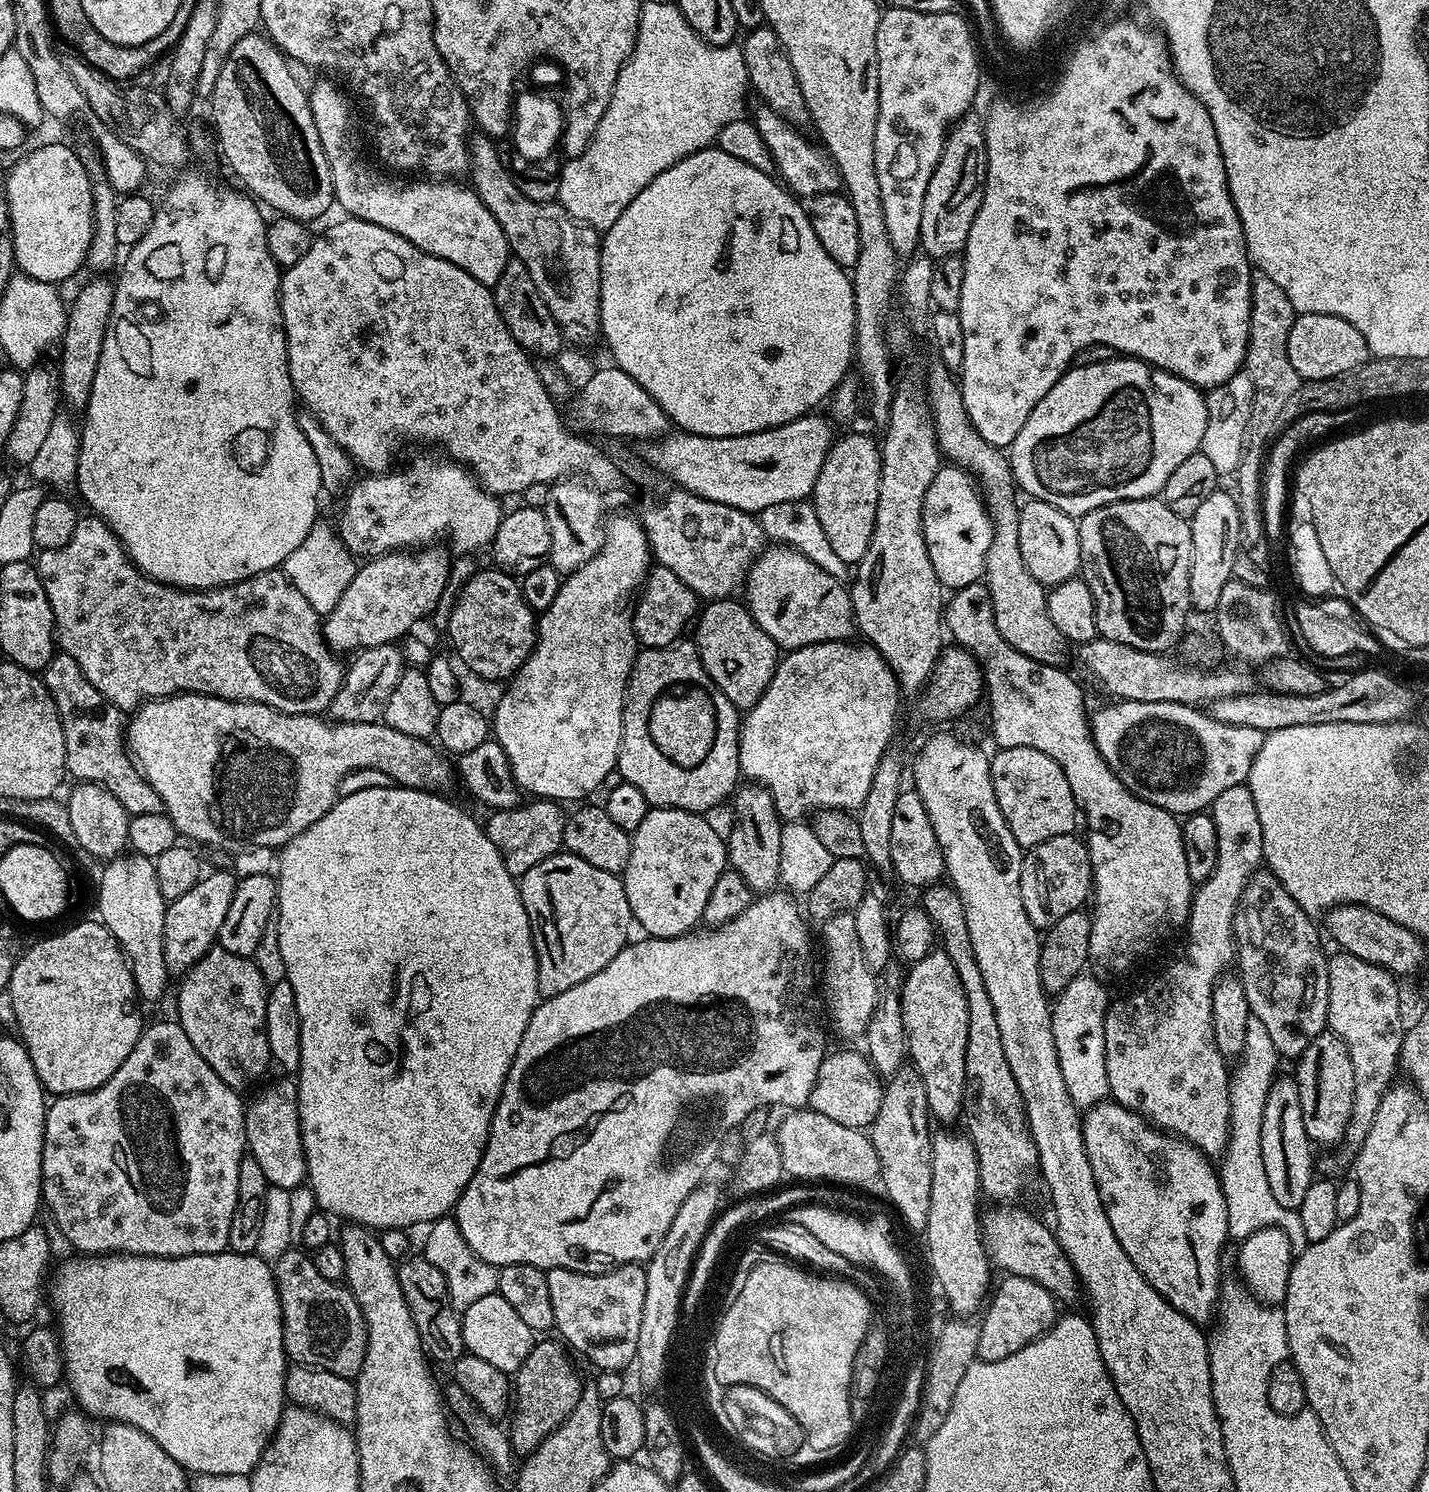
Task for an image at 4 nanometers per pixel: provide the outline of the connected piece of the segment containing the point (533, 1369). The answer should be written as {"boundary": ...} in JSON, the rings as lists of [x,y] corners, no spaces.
{"boundary":[[[537,1341],[526,1362],[514,1374],[513,1414],[515,1408],[516,1412],[508,1425],[508,1433],[512,1449],[517,1455],[527,1456],[532,1453],[578,1406],[584,1382],[581,1382],[565,1351],[567,1349],[559,1341]]]}

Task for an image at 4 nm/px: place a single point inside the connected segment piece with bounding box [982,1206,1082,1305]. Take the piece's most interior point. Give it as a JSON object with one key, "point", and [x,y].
{"point":[1020,1245]}

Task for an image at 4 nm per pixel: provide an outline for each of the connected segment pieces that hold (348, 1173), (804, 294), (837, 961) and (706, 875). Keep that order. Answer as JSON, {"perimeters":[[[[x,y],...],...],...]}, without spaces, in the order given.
{"perimeters":[[[[393,786],[386,789],[366,789],[349,797],[340,796],[336,805],[331,808],[314,826],[302,830],[294,839],[279,849],[280,876],[278,875],[278,899],[274,909],[274,923],[278,930],[278,946],[282,950],[284,963],[283,979],[294,986],[294,1002],[298,1002],[298,1018],[300,1019],[300,1070],[295,1077],[297,1088],[297,1106],[300,1115],[301,1138],[304,1143],[305,1164],[308,1167],[306,1184],[312,1187],[319,1206],[325,1213],[333,1217],[345,1216],[345,1221],[361,1224],[363,1228],[383,1230],[385,1228],[402,1228],[412,1230],[415,1224],[431,1225],[432,1221],[447,1216],[455,1209],[460,1195],[466,1190],[470,1178],[480,1169],[482,1154],[486,1150],[486,1142],[490,1134],[492,1119],[504,1092],[504,1083],[510,1074],[510,1066],[518,1054],[518,1045],[522,1043],[522,1034],[526,1034],[526,1026],[534,1014],[540,991],[538,990],[538,966],[536,965],[536,951],[532,941],[532,927],[528,921],[526,910],[522,906],[517,877],[506,870],[506,862],[502,862],[502,854],[498,854],[498,846],[490,842],[485,825],[480,824],[468,812],[463,812],[456,804],[448,801],[449,797],[434,792],[423,792],[421,788],[402,788]]],[[[709,146],[701,152],[682,158],[670,170],[662,170],[626,210],[618,217],[618,222],[603,233],[600,245],[600,331],[602,340],[608,343],[611,363],[620,368],[662,410],[669,421],[681,432],[692,432],[696,436],[741,436],[754,434],[786,422],[807,416],[825,403],[849,375],[854,364],[856,342],[856,311],[854,310],[854,290],[851,275],[822,250],[814,226],[805,214],[803,203],[775,175],[762,174],[754,170],[742,158],[726,154],[718,146]]],[[[842,912],[821,923],[824,946],[824,972],[822,968],[822,992],[826,994],[828,1008],[837,1030],[844,1036],[863,1035],[865,1026],[873,1016],[874,1006],[880,997],[875,973],[862,954],[858,930],[850,912]]],[[[652,808],[631,838],[630,862],[624,867],[622,879],[633,921],[657,940],[691,933],[695,924],[703,921],[714,882],[729,867],[725,837],[719,836],[699,812]]]]}

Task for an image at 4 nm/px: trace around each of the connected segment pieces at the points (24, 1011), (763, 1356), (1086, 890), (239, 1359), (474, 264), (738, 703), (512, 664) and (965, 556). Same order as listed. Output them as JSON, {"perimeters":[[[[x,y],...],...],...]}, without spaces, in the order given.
{"perimeters":[[[[95,919],[92,920],[84,920],[81,924],[66,929],[65,932],[56,932],[53,936],[48,936],[45,940],[30,945],[24,953],[21,951],[6,989],[6,995],[12,999],[12,1012],[16,1015],[16,1024],[20,1027],[19,1039],[28,1052],[28,1057],[38,1074],[40,1083],[44,1085],[45,1093],[56,1096],[65,1096],[71,1092],[89,1092],[102,1086],[112,1077],[114,1070],[118,1070],[118,1066],[122,1066],[122,1062],[126,1062],[126,1058],[130,1058],[130,1050],[134,1050],[142,1031],[140,1012],[136,1009],[136,1004],[138,1005],[136,983],[132,977],[132,970],[128,967],[128,959],[124,956],[124,951],[120,949],[120,944],[114,938],[114,934],[110,934],[110,930],[103,924]]],[[[779,1264],[764,1265],[764,1269],[757,1269],[743,1284],[742,1294],[724,1320],[719,1339],[714,1343],[719,1349],[715,1373],[718,1379],[732,1385],[758,1384],[759,1389],[784,1407],[811,1436],[816,1454],[840,1448],[851,1438],[854,1429],[854,1422],[848,1419],[845,1389],[851,1378],[855,1355],[874,1315],[872,1307],[870,1300],[862,1300],[859,1292],[839,1284],[831,1275],[817,1274],[809,1269],[800,1273]]],[[[1069,834],[1050,838],[1024,852],[1020,875],[1022,906],[1026,906],[1026,914],[1037,930],[1050,929],[1054,922],[1066,918],[1066,914],[1081,911],[1093,895],[1092,863],[1088,846],[1078,837],[1079,835]]],[[[231,1250],[215,1252],[214,1254],[202,1254],[201,1256],[179,1256],[178,1258],[170,1258],[169,1256],[129,1256],[127,1254],[80,1254],[75,1258],[65,1259],[61,1264],[64,1265],[62,1265],[53,1276],[52,1273],[50,1276],[50,1300],[52,1296],[52,1308],[56,1311],[56,1322],[54,1322],[54,1324],[58,1329],[60,1349],[63,1352],[63,1375],[66,1377],[66,1384],[68,1382],[69,1386],[72,1387],[73,1398],[81,1404],[77,1405],[79,1405],[89,1417],[97,1418],[96,1416],[105,1416],[103,1419],[108,1422],[119,1422],[129,1424],[130,1426],[138,1426],[138,1430],[150,1434],[150,1438],[154,1438],[154,1442],[158,1442],[158,1446],[162,1446],[162,1450],[166,1450],[166,1454],[170,1454],[170,1458],[174,1458],[174,1462],[178,1462],[189,1473],[251,1474],[258,1466],[262,1454],[268,1449],[268,1443],[270,1443],[272,1437],[276,1435],[276,1427],[280,1424],[280,1420],[286,1411],[284,1376],[290,1367],[290,1357],[284,1353],[282,1306],[278,1298],[276,1279],[272,1273],[272,1264],[255,1254],[233,1252]]],[[[320,78],[308,92],[314,130],[318,130],[318,142],[322,142],[322,150],[330,166],[335,203],[341,204],[349,217],[394,230],[394,234],[406,238],[426,254],[466,270],[466,274],[470,274],[470,278],[478,278],[478,282],[495,286],[498,278],[502,278],[510,249],[506,234],[502,234],[502,226],[498,226],[498,218],[486,210],[480,195],[471,187],[463,188],[460,182],[416,178],[420,180],[407,184],[404,181],[407,179],[392,174],[383,176],[379,167],[371,168],[366,161],[360,160],[360,144],[352,133],[352,112],[348,109],[347,99],[349,97],[328,78]]],[[[736,598],[707,601],[699,609],[698,619],[694,624],[694,632],[696,628],[694,643],[706,674],[718,686],[718,690],[722,690],[722,694],[726,694],[726,698],[730,698],[730,702],[738,710],[747,710],[756,705],[758,698],[762,698],[766,686],[770,686],[770,678],[778,663],[778,649],[770,634],[766,634],[766,630],[762,630],[762,626],[754,622],[747,607],[738,601]]],[[[478,570],[467,586],[456,599],[454,610],[450,614],[450,622],[446,633],[447,639],[452,639],[452,648],[456,651],[455,659],[465,664],[476,676],[484,680],[507,681],[515,676],[516,672],[530,658],[536,645],[536,629],[538,627],[537,613],[524,600],[517,577],[499,570],[484,572]]],[[[941,466],[926,490],[922,510],[926,550],[945,589],[955,590],[977,583],[983,577],[986,554],[992,541],[992,519],[978,491],[978,485],[963,468]]]]}

